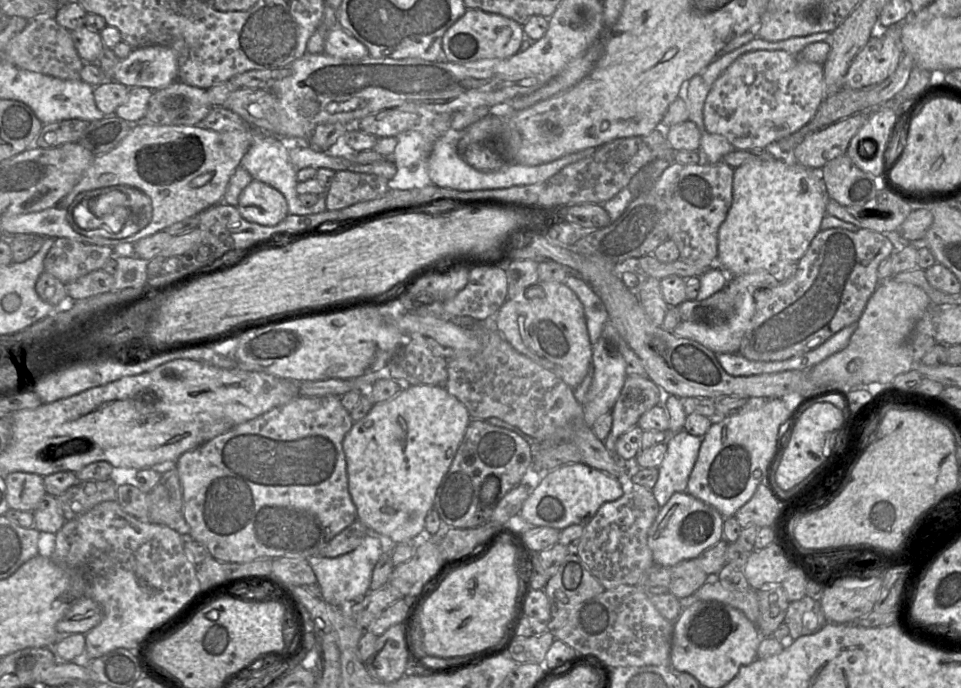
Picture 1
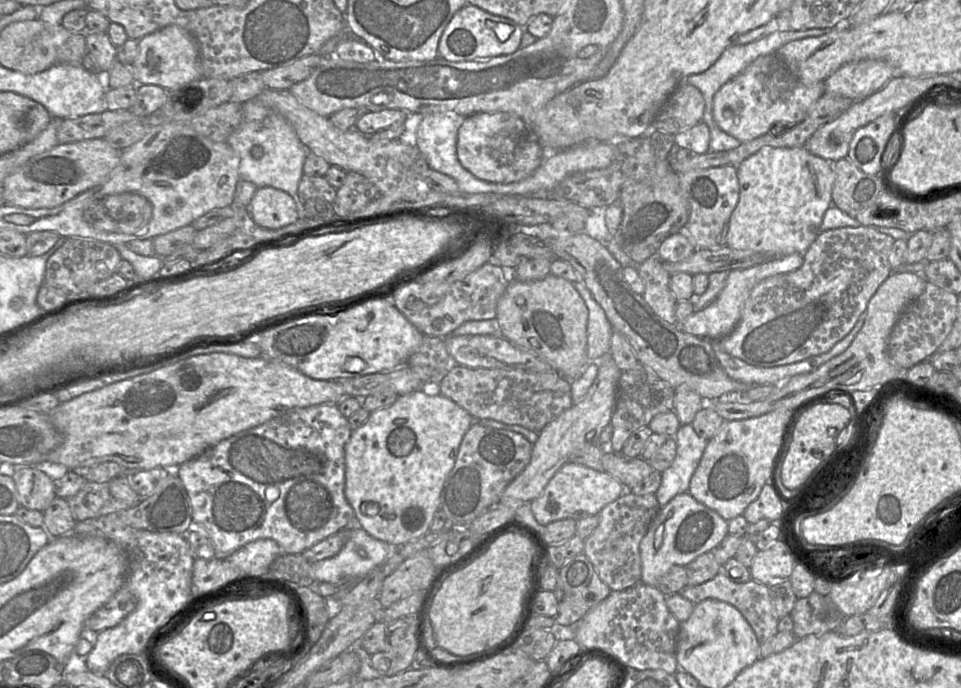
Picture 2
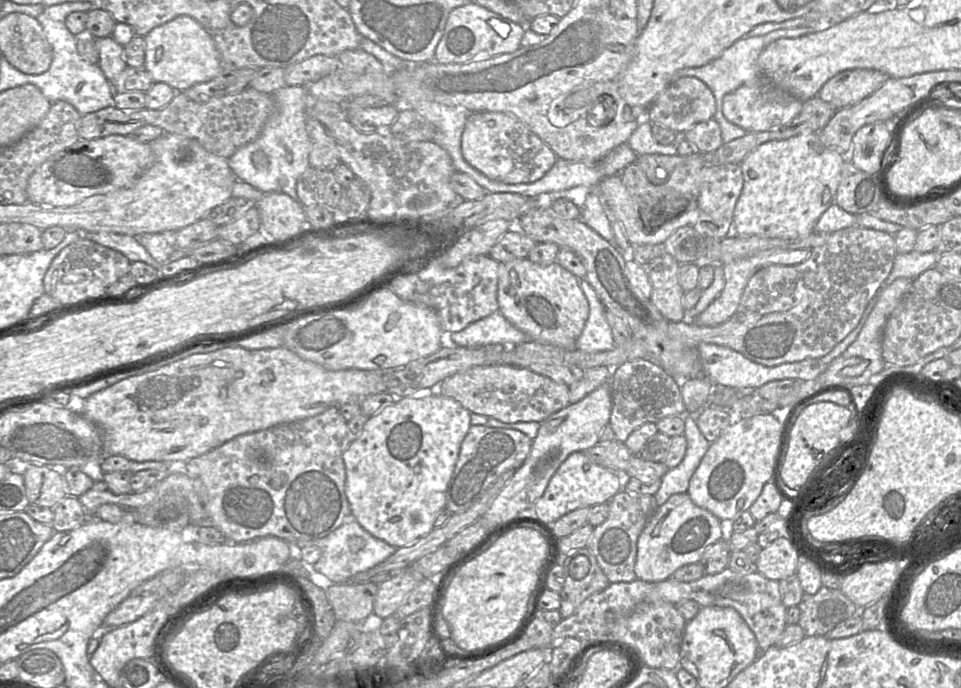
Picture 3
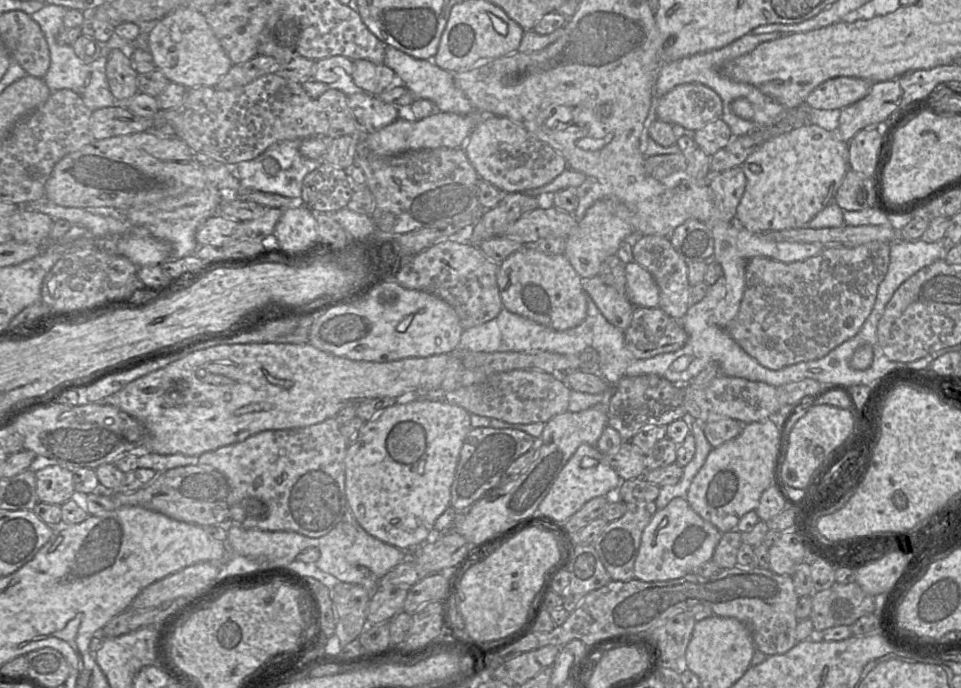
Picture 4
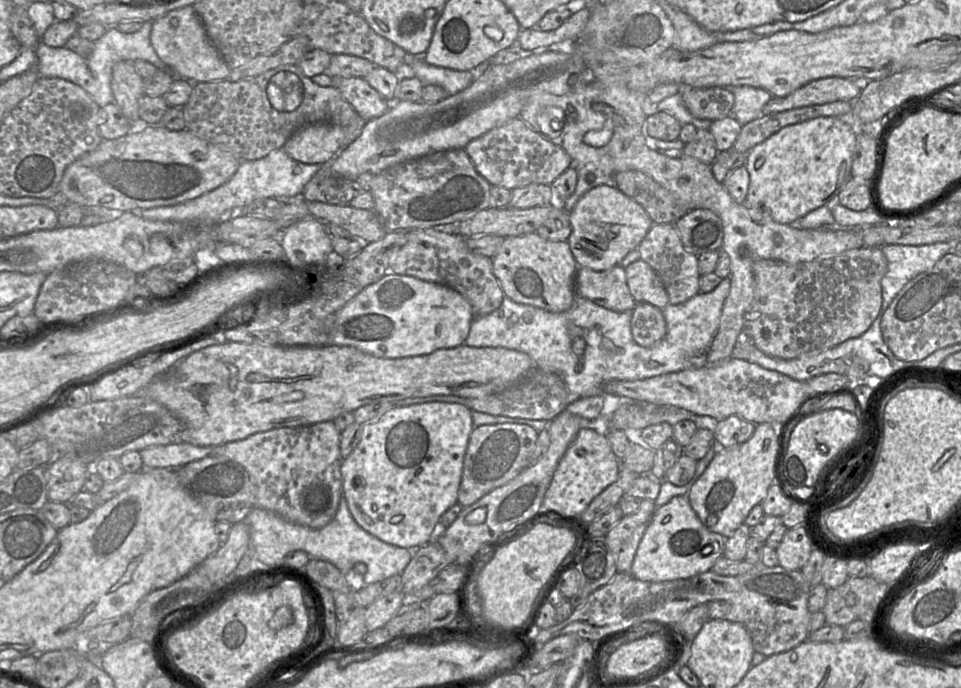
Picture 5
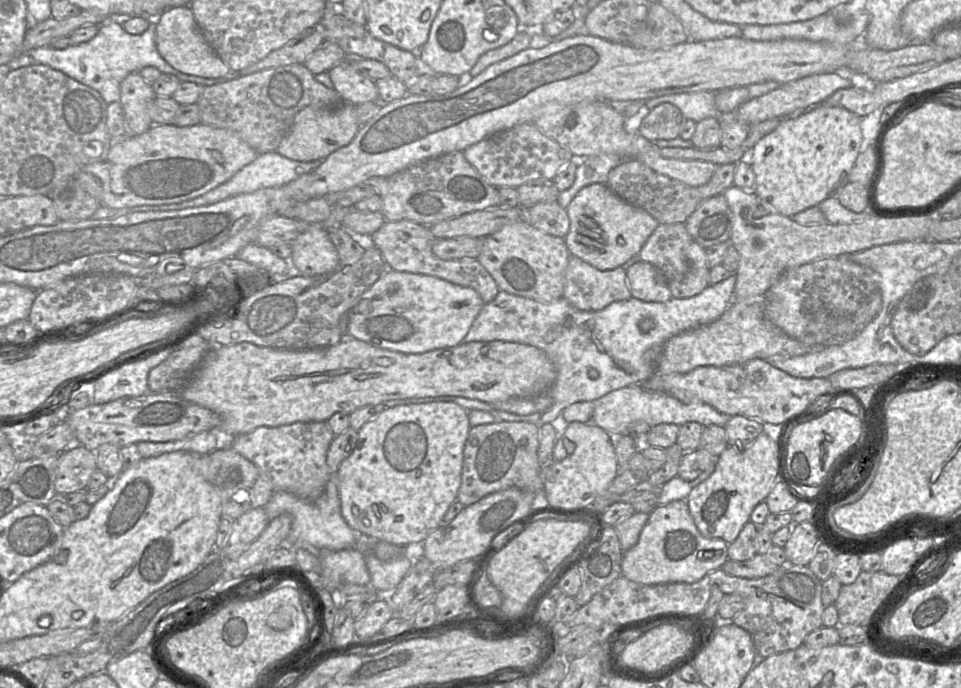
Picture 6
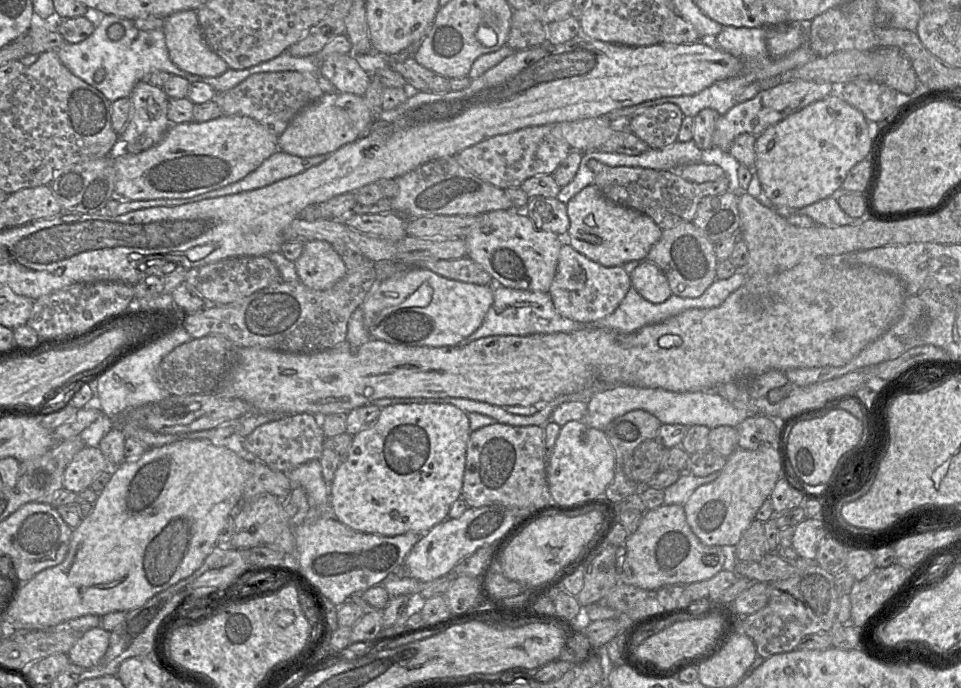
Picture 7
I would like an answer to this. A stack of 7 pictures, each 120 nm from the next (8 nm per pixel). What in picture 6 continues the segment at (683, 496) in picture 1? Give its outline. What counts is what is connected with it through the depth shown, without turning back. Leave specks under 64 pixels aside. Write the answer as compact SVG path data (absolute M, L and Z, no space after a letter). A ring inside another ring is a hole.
M686 500L658 505L650 514L637 543L625 551L621 575L640 584L694 583L708 572L720 569L728 558L728 543L704 537L690 514Z

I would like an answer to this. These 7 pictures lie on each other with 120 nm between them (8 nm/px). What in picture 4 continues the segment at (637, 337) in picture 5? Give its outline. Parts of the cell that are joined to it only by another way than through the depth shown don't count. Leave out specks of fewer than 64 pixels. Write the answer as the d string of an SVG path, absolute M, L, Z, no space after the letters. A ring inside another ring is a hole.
M635 307L624 334L625 347L638 359L677 351L687 340L680 321L659 307Z

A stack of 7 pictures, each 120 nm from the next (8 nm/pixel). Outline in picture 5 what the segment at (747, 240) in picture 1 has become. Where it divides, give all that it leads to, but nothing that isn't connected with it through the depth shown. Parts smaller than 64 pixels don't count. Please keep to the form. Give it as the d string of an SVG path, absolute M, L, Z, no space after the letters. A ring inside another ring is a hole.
M817 117L814 119L810 119L801 123L788 125L768 137L763 142L755 145L748 153L746 162L743 166L746 167L749 177L750 183L748 188L747 197L744 201L744 205L748 210L751 208L759 208L762 211L767 211L770 214L772 221L775 221L780 224L787 225L797 225L797 220L810 211L819 208L821 206L826 205L827 203L835 203L837 202L837 195L844 188L847 182L852 178L852 160L856 147L856 137L857 137L857 125L853 122L844 122L838 117ZM757 161L761 162L760 167L756 167Z

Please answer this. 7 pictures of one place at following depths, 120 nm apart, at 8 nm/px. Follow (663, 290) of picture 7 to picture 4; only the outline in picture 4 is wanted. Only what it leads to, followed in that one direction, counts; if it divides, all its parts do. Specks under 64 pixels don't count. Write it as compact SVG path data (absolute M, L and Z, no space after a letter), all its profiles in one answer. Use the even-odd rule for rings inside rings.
M635 261L625 265L627 295L635 307L658 307L659 288L653 276Z

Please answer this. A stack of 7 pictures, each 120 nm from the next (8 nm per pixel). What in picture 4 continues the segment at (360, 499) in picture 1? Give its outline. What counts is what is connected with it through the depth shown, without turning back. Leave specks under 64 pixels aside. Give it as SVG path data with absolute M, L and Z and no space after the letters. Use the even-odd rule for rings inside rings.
M416 400L386 408L365 423L358 441L347 449L347 503L360 526L371 536L404 552L413 552L434 534L438 517L450 506L451 486L463 443L472 430L471 414L445 400Z

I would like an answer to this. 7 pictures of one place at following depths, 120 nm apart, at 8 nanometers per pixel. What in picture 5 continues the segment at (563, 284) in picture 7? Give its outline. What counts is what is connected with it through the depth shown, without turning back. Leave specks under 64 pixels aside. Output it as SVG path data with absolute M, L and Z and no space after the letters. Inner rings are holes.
M621 265L604 271L578 267L575 293L616 312L632 311L636 305L627 285L625 268Z

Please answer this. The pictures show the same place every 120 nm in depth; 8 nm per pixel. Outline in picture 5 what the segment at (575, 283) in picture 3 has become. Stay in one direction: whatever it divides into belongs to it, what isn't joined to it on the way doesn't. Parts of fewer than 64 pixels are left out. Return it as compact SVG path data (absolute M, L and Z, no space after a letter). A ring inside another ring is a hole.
M538 233L508 236L492 258L493 273L511 300L549 312L567 311L574 302L575 275L578 264L567 241L549 241Z

